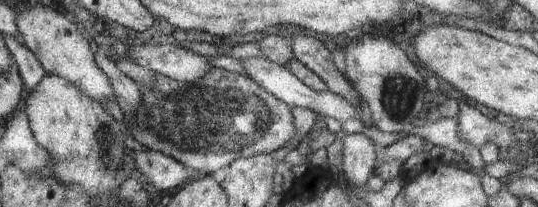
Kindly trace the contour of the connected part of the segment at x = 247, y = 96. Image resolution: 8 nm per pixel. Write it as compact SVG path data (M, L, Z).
M224 68L209 69L205 77L195 83L177 83L161 74L155 74L150 85L136 83L141 101L130 113L123 113L128 122L125 128L129 142L168 155L188 168L193 175L211 176L223 165L231 165L237 158L250 158L259 154L272 154L291 142L296 127L290 107L280 99L261 89L251 78Z

